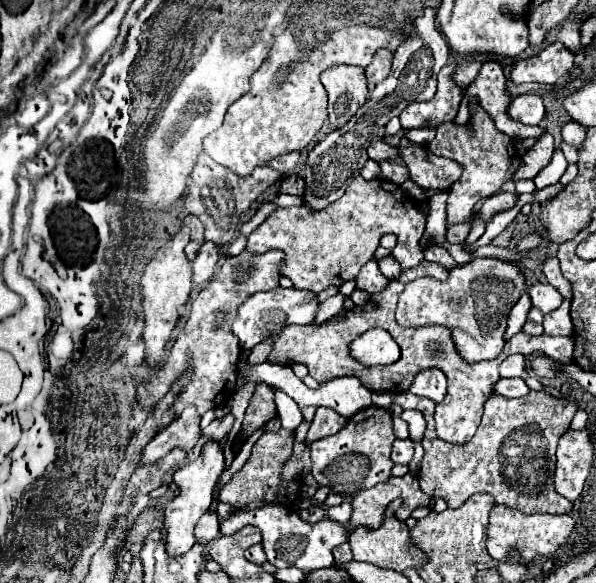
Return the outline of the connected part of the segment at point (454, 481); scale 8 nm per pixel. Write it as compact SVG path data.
M408 392L396 394L394 404L400 404L404 410L416 408L424 412L428 420L428 428L424 432L424 460L418 474L420 488L424 494L428 494L432 500L442 498L446 500L448 508L460 508L476 492L492 494L496 504L504 504L508 508L520 510L524 514L568 514L574 506L572 500L560 496L554 490L554 470L556 470L556 444L558 438L570 428L570 422L578 410L578 404L568 400L566 396L552 396L548 392L530 392L526 398L504 398L500 394L490 394L490 398L484 404L482 422L474 434L474 438L466 444L450 444L436 436L434 432L434 408L436 402L430 398L420 398Z

